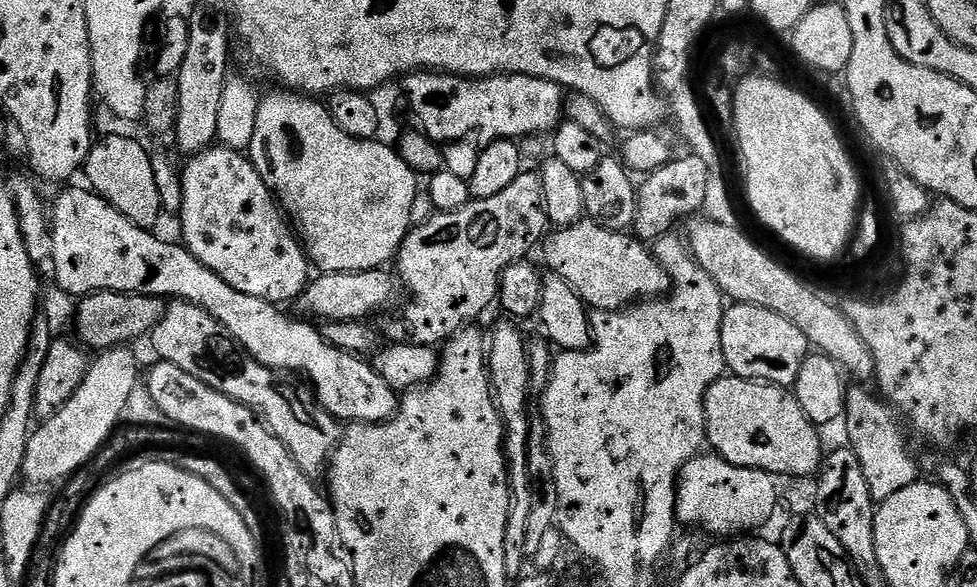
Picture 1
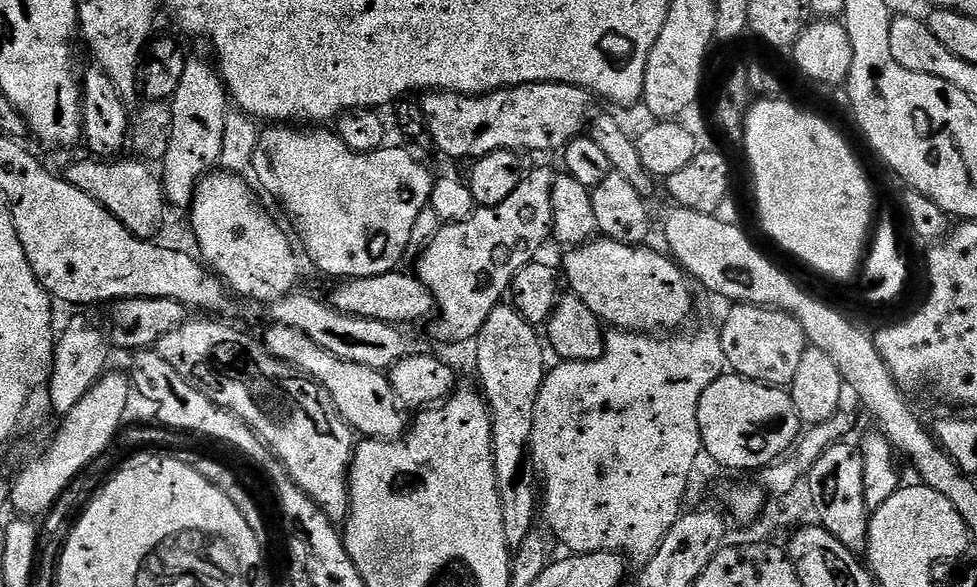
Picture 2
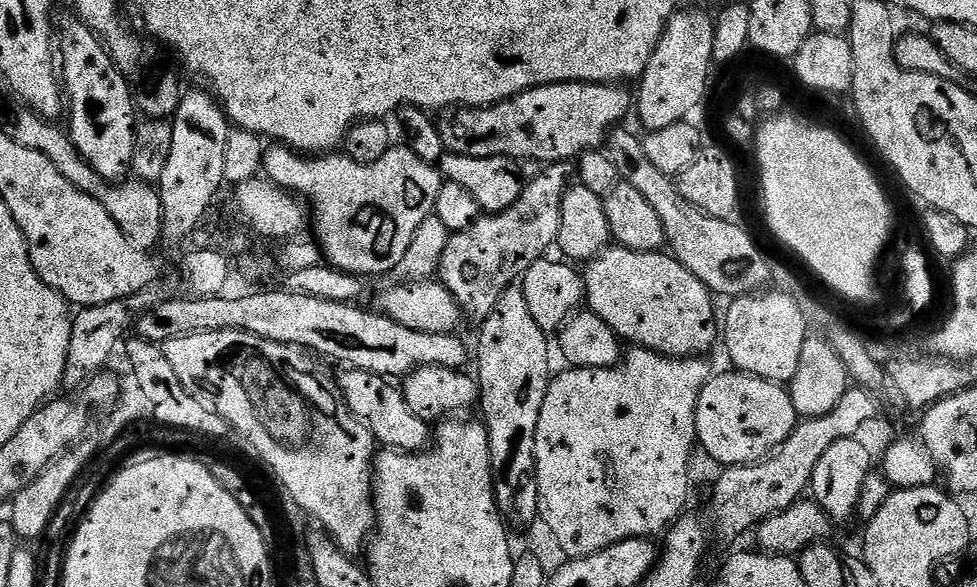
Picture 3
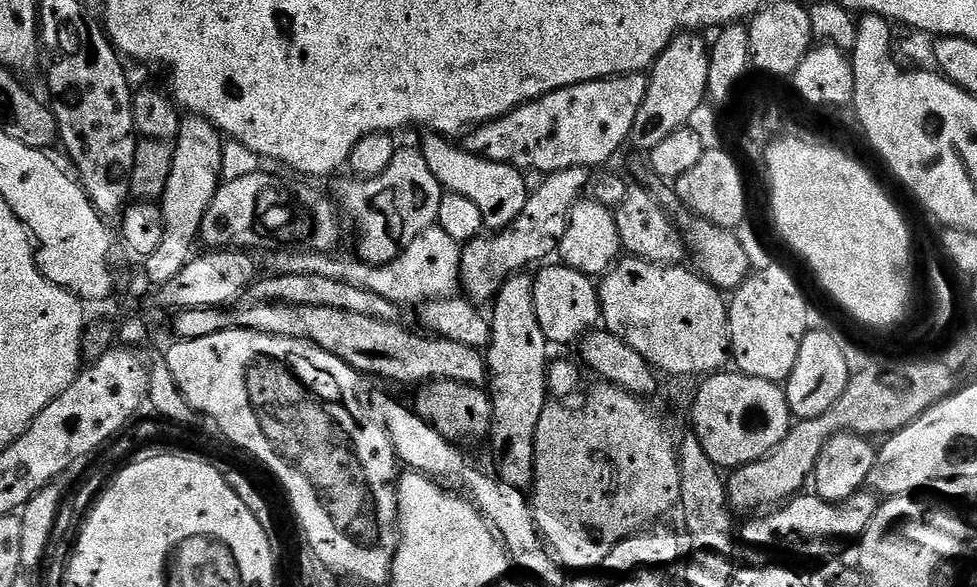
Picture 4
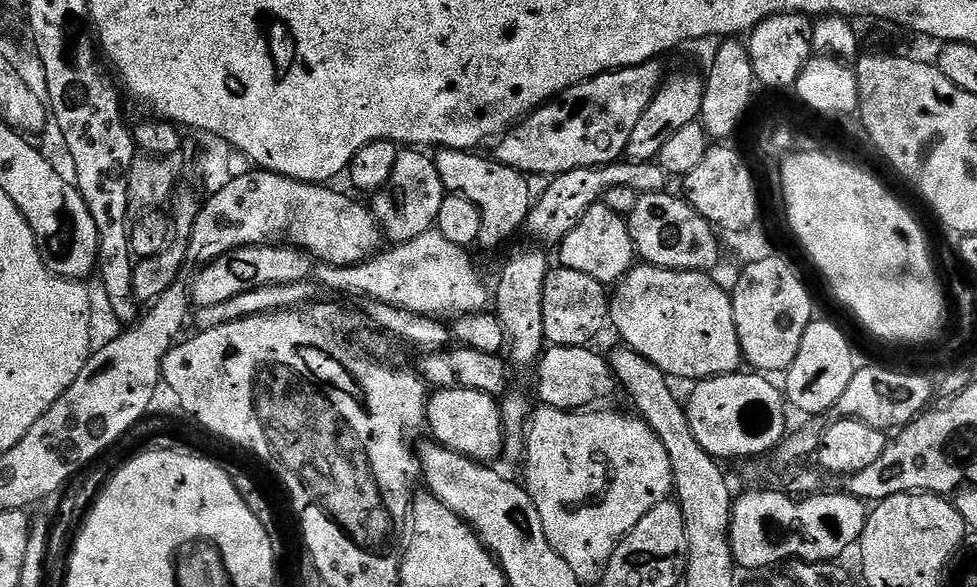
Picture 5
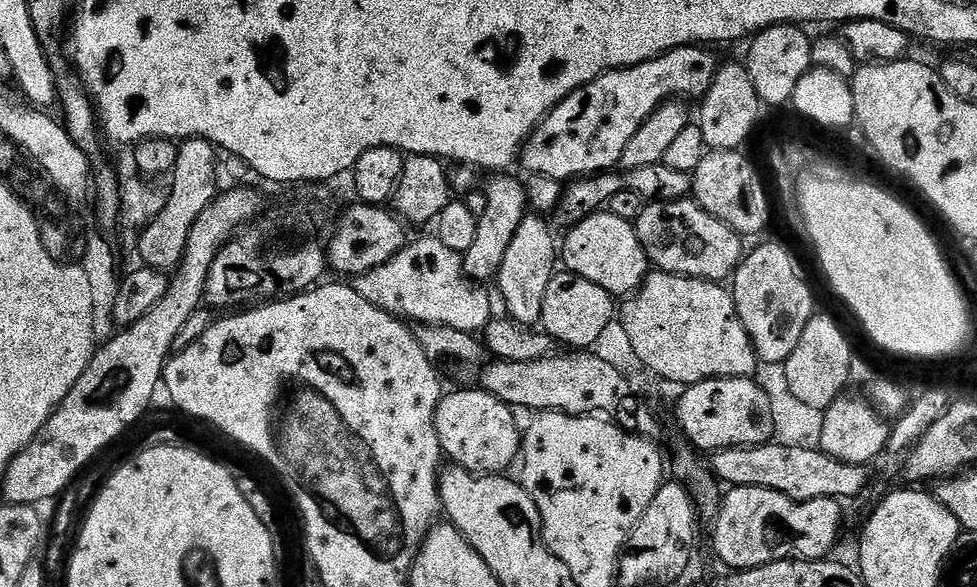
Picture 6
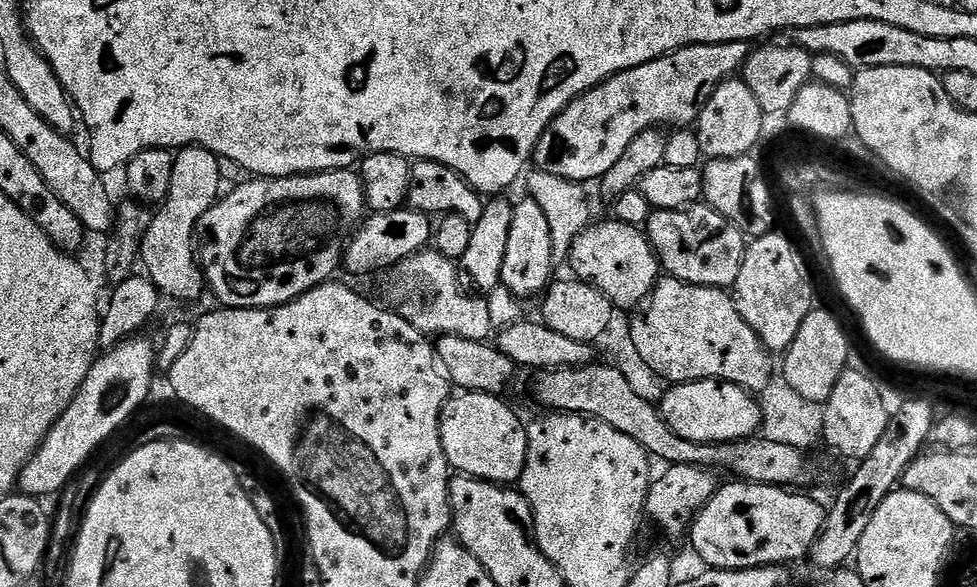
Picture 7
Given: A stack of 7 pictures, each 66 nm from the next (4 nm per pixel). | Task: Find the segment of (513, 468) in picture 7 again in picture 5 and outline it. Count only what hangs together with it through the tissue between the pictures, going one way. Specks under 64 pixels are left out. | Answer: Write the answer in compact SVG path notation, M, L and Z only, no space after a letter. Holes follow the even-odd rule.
M442 388L428 398L426 428L432 431L437 445L449 448L471 460L496 462L504 450L504 423L497 397L487 396L473 388Z

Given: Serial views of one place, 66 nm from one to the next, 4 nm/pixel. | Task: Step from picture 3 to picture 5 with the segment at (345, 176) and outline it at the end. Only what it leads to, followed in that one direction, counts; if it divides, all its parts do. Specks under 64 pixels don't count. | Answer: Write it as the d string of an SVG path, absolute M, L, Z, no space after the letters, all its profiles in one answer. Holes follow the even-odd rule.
M424 150L401 151L398 162L394 162L394 174L384 188L379 188L371 197L370 207L380 223L381 233L392 239L393 245L404 245L424 231L434 228L438 210L442 207L445 190L442 178L438 178L435 159Z

